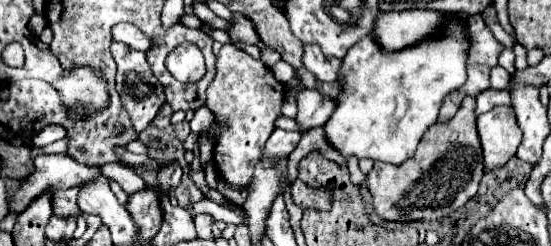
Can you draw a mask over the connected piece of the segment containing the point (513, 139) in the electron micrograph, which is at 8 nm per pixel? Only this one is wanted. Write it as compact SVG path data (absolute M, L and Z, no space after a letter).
M497 106L477 118L477 132L483 148L485 170L505 166L521 144L521 130L513 108Z

